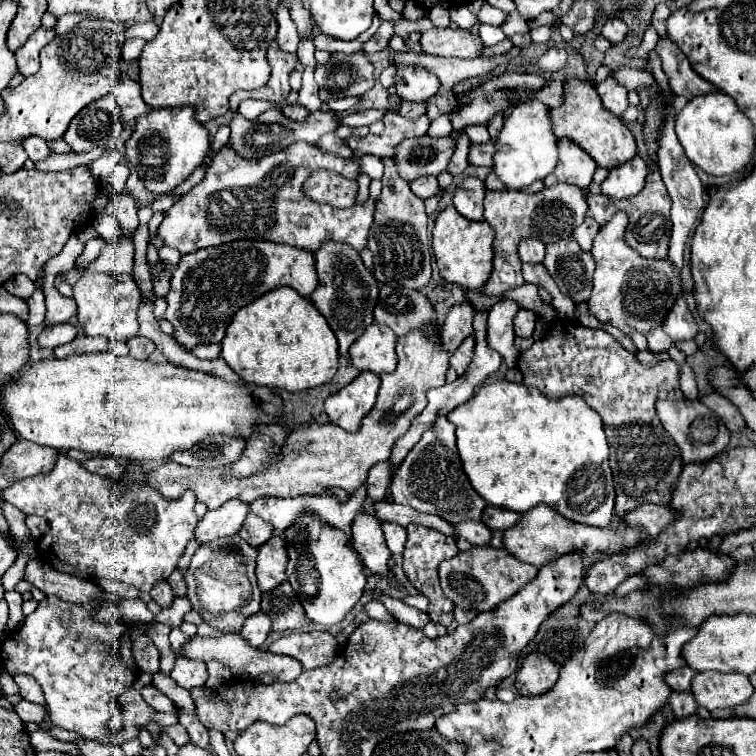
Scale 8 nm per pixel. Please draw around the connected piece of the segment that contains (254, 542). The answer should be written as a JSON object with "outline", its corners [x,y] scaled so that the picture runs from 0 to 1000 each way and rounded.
{"outline":[[[327,680],[316,709],[335,725],[343,725],[345,720],[351,720],[358,709],[361,709],[361,698],[356,698],[356,693],[351,693],[348,688],[340,688],[340,683]]]}

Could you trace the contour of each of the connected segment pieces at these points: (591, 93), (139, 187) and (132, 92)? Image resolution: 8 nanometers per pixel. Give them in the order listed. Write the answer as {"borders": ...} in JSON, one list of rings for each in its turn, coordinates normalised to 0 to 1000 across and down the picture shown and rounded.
{"borders":[[[[750,106],[745,114],[745,138],[739,143],[726,143],[729,169],[737,185],[755,185],[769,193],[795,222],[813,222],[843,204],[843,190],[824,159],[806,153],[795,143],[795,132],[787,122],[787,114],[771,106]]],[[[173,228],[173,230],[171,230],[171,235],[168,235],[168,251],[171,251],[171,257],[181,265],[184,275],[197,272],[200,267],[205,267],[205,259],[189,246],[189,241],[187,241],[184,233],[181,233],[181,228]]],[[[163,93],[157,98],[157,108],[155,114],[147,119],[147,124],[152,127],[152,132],[157,135],[160,146],[163,146],[163,159],[168,159],[171,169],[176,172],[179,167],[179,156],[189,148],[194,148],[194,138],[187,132],[187,116],[179,106],[173,106]]]]}

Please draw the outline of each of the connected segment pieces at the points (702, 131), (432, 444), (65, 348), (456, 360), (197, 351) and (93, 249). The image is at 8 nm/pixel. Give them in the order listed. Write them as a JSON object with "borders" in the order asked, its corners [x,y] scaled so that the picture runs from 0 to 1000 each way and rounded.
{"borders":[[[[956,122],[911,132],[893,156],[893,175],[909,209],[940,233],[959,233],[980,225],[991,217],[999,201],[999,172],[993,159],[978,146],[972,132]]],[[[583,550],[583,556],[578,556],[578,561],[573,561],[573,566],[567,566],[567,571],[562,571],[562,577],[546,590],[541,603],[530,611],[530,619],[525,619],[515,648],[522,667],[544,669],[560,680],[578,680],[594,693],[634,688],[644,669],[642,661],[631,656],[610,619],[610,606],[602,590],[602,566],[589,550]]],[[[102,444],[91,455],[75,458],[70,466],[75,474],[86,474],[94,468],[115,468],[115,466],[142,466],[144,450],[139,444]]],[[[620,444],[612,450],[612,455],[604,460],[604,466],[597,471],[597,487],[602,487],[607,497],[612,497],[620,489],[620,481],[626,476],[626,463],[628,463],[628,444]]],[[[269,455],[269,458],[261,458],[261,460],[255,460],[253,466],[261,471],[261,474],[266,474],[266,476],[282,476],[282,474],[287,474],[290,471],[290,455]]],[[[126,315],[126,317],[118,317],[115,323],[112,323],[112,331],[107,333],[107,339],[99,344],[99,354],[102,352],[107,352],[107,349],[118,349],[120,344],[126,344],[128,339],[131,339],[131,333],[134,333],[134,328],[136,328],[136,315]]]]}

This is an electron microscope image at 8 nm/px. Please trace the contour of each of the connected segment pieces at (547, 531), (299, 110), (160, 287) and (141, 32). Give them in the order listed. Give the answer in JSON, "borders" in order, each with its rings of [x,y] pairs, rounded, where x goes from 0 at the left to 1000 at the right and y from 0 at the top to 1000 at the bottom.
{"borders":[[[[710,667],[700,677],[689,683],[689,688],[665,704],[665,725],[679,733],[684,741],[700,743],[710,751],[721,749],[726,741],[739,738],[745,733],[753,733],[758,728],[769,728],[771,735],[782,735],[784,730],[821,730],[840,720],[856,717],[861,709],[856,709],[848,701],[827,701],[827,704],[811,704],[806,698],[779,698],[771,693],[758,693],[747,688],[739,677],[731,677],[724,667]]],[[[382,138],[374,143],[374,151],[385,159],[403,159],[403,153],[409,153],[409,146],[401,143],[398,138]]],[[[224,352],[221,357],[216,357],[216,360],[210,362],[210,368],[202,373],[202,378],[205,378],[205,392],[208,392],[208,394],[218,394],[218,392],[221,392],[221,386],[224,386],[224,368],[226,368],[226,352]]],[[[189,29],[189,32],[176,32],[165,40],[168,50],[189,50],[189,53],[202,53],[210,42],[210,34],[205,29]]]]}

